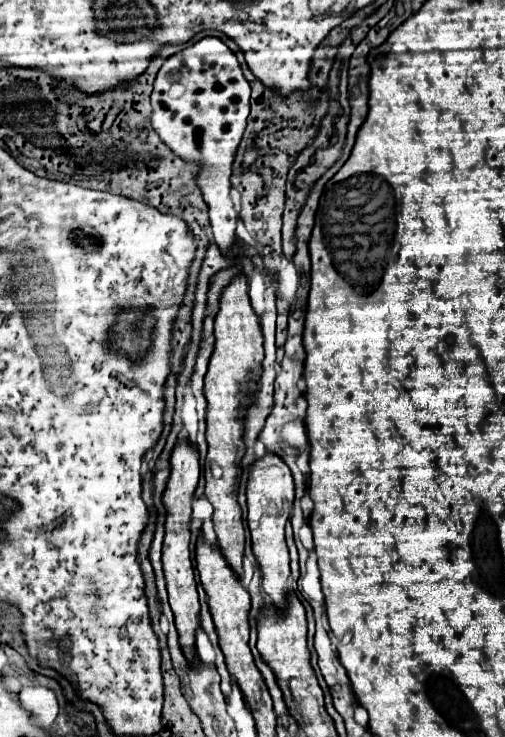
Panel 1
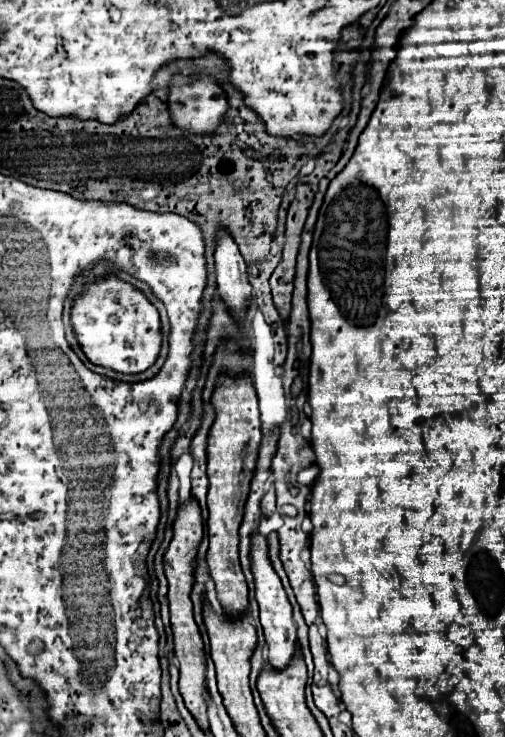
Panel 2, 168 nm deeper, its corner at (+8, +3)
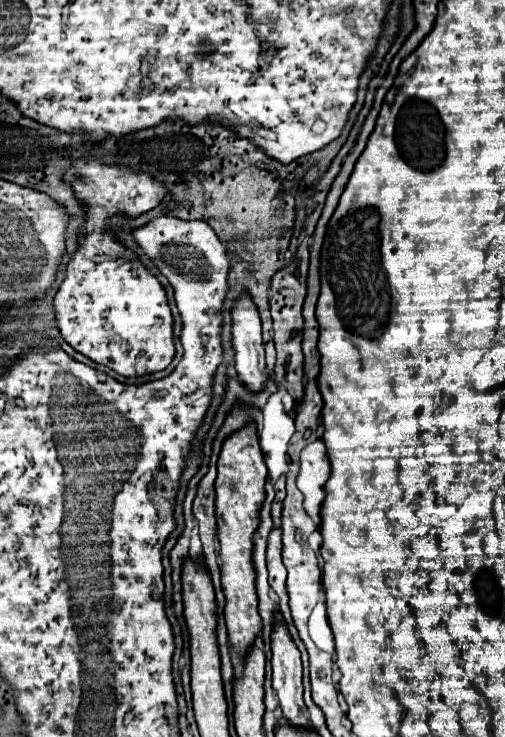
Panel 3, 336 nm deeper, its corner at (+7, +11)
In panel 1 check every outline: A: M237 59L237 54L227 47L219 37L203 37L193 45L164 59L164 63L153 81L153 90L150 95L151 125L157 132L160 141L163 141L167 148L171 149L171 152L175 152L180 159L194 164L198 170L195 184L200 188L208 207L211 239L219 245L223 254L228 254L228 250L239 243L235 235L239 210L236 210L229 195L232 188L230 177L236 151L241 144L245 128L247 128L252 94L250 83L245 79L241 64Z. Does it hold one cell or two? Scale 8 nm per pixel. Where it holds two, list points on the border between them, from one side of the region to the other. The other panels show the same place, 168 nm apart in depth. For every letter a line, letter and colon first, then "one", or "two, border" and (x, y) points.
A: one

